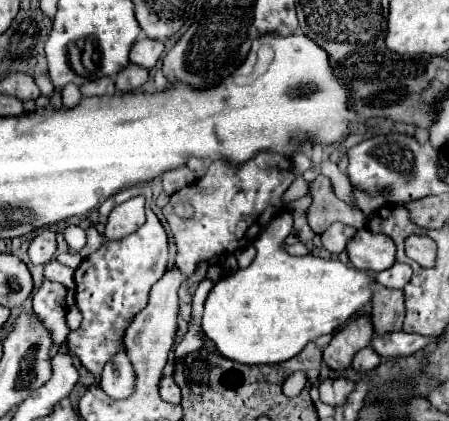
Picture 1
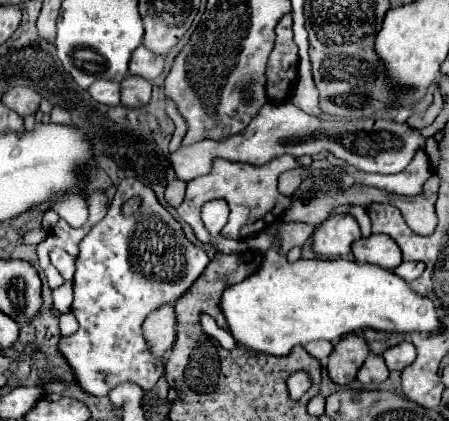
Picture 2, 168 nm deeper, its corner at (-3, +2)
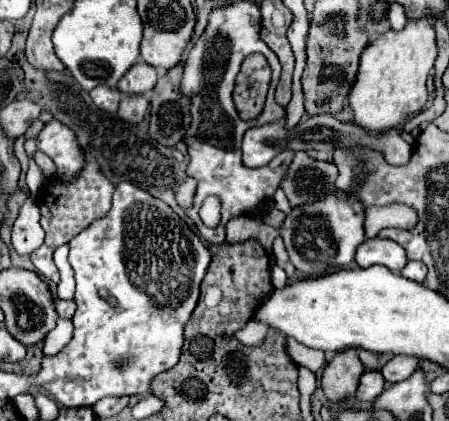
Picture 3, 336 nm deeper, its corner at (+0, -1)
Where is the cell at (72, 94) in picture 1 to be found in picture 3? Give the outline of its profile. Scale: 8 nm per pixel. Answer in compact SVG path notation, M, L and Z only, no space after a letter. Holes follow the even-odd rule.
M57 119L43 127L37 137L37 149L53 159L59 179L73 179L83 169L83 153L75 133Z

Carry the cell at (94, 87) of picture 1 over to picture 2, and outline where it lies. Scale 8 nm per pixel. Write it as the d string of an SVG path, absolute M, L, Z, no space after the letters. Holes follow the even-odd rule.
M96 80L88 88L88 92L96 102L110 104L110 106L120 104L120 84L114 82L114 80Z

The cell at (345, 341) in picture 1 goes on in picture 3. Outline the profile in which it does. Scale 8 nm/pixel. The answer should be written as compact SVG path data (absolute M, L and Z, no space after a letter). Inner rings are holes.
M355 349L337 353L323 373L325 397L333 403L353 397L363 371L365 371L365 367L363 367L361 359L357 357Z

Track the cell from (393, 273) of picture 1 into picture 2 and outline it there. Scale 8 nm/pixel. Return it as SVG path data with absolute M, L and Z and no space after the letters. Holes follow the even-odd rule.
M402 262L398 268L394 268L394 274L400 276L406 282L416 280L420 274L424 272L424 264L422 262Z

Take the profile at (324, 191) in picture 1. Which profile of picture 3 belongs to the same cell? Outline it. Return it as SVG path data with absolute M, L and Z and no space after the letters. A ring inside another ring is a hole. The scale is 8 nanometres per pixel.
M391 203L383 207L369 207L365 215L365 235L377 237L377 233L385 227L411 229L417 223L417 211L403 203Z

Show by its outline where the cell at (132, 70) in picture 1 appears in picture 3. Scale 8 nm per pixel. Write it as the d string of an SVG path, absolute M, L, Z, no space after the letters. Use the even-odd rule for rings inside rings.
M131 95L121 99L117 115L127 123L141 123L147 115L147 109L149 109L149 101L145 95Z

